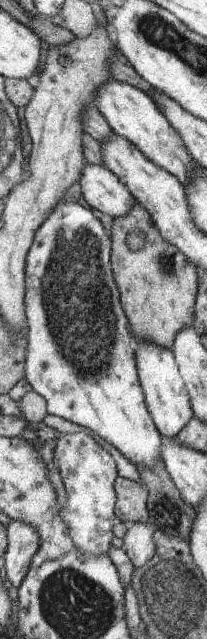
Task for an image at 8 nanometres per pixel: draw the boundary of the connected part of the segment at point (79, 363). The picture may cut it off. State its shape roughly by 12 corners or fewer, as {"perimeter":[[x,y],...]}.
{"perimeter":[[90,208],[26,256],[24,377],[136,466],[162,436]]}

